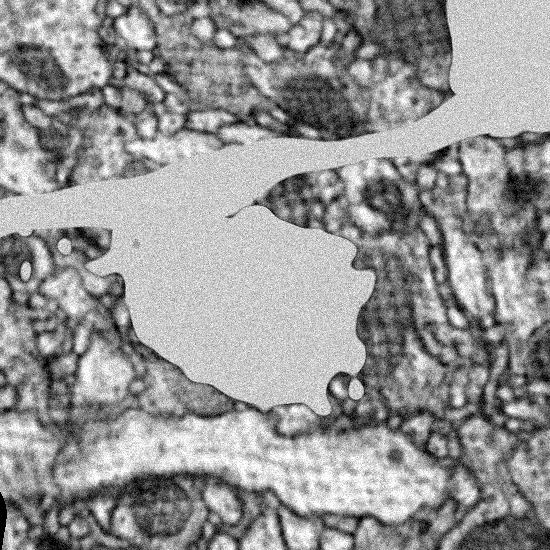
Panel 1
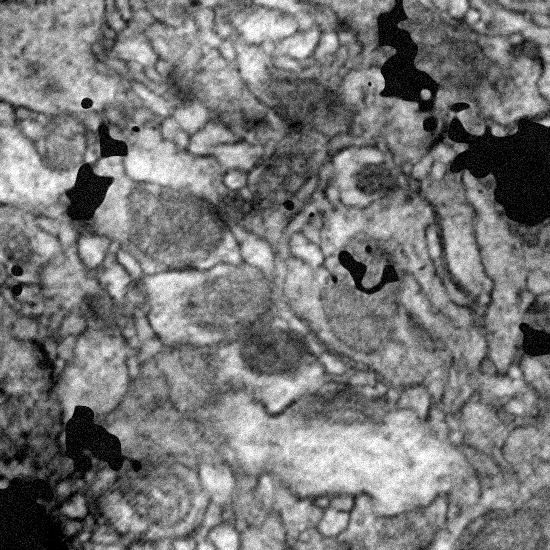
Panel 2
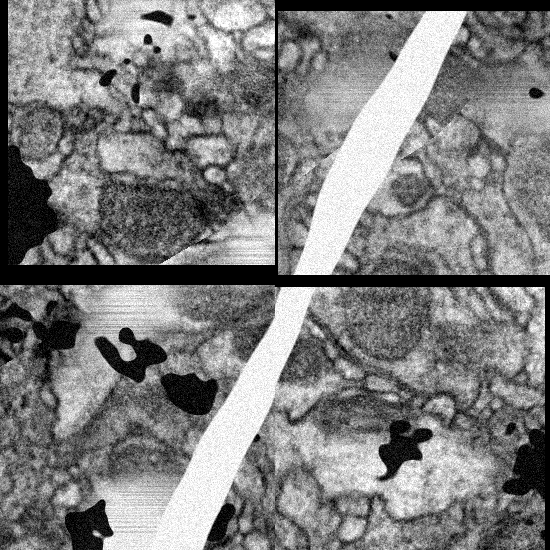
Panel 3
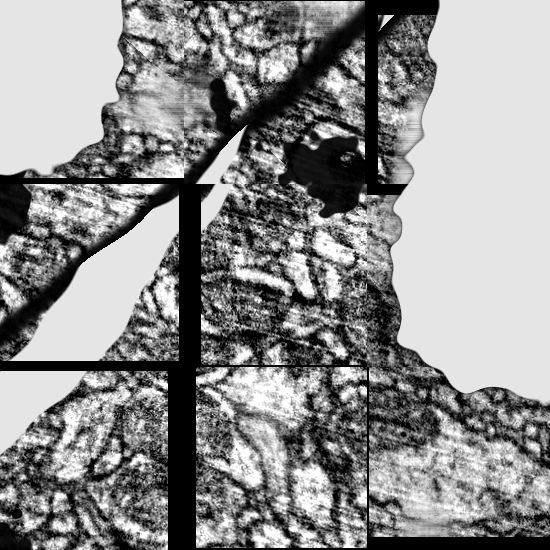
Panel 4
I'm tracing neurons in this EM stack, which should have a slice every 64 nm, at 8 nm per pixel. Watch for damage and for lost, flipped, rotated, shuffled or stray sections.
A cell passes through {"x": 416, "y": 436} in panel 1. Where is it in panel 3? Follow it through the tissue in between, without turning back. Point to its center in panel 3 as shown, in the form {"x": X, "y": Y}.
{"x": 441, "y": 405}

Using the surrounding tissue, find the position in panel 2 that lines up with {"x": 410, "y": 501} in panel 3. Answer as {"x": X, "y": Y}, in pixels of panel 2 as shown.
{"x": 393, "y": 496}

